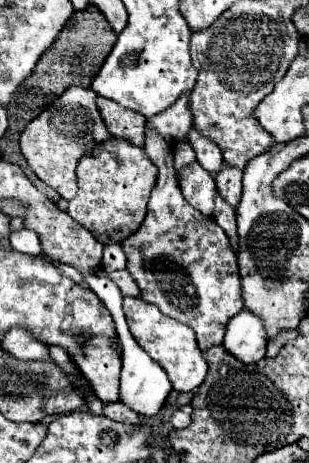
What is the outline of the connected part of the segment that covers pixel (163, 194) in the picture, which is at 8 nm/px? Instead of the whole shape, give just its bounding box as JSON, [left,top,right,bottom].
[122,131,244,351]

